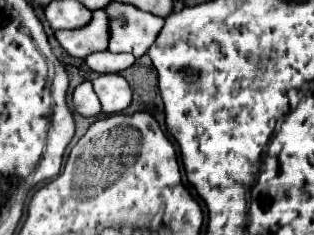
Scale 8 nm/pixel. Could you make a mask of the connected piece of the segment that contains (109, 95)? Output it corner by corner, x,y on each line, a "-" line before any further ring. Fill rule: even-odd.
109,73
109,75
99,75
93,81
95,93
101,101
103,107
103,115
117,115
123,113
129,105
131,105
131,87
125,81
125,77
117,75
117,73

